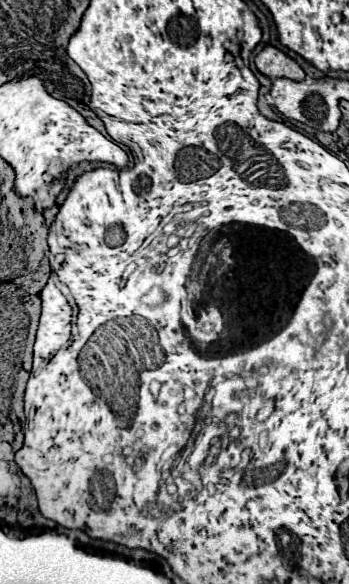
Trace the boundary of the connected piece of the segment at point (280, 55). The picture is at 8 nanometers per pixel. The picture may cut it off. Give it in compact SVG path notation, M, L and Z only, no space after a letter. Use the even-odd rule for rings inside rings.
M266 46L254 60L256 68L268 76L270 80L276 78L290 78L290 80L304 80L304 70L282 50L274 46Z

